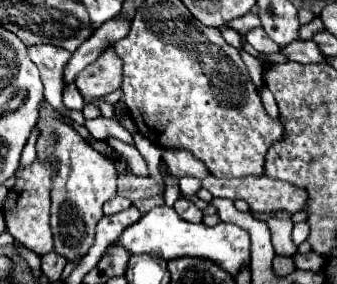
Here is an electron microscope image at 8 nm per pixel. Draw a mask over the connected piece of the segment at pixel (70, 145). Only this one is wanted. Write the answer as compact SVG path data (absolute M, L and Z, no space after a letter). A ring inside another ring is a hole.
M45 104L39 114L41 136L37 140L37 156L53 152L57 160L57 172L53 178L53 200L51 200L51 232L55 252L65 256L67 262L75 262L87 254L95 240L95 226L103 218L103 204L117 194L117 172L115 164L93 150L69 124L63 114Z

